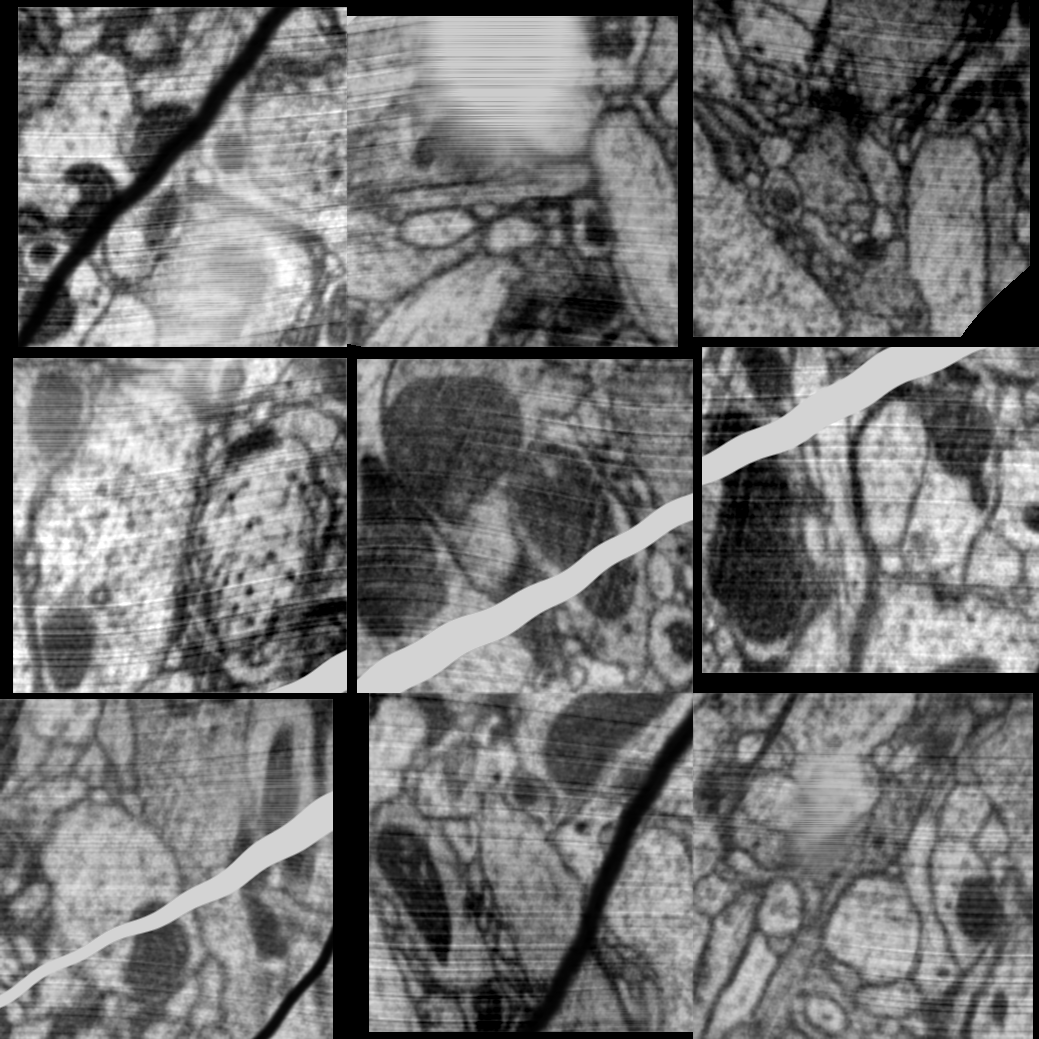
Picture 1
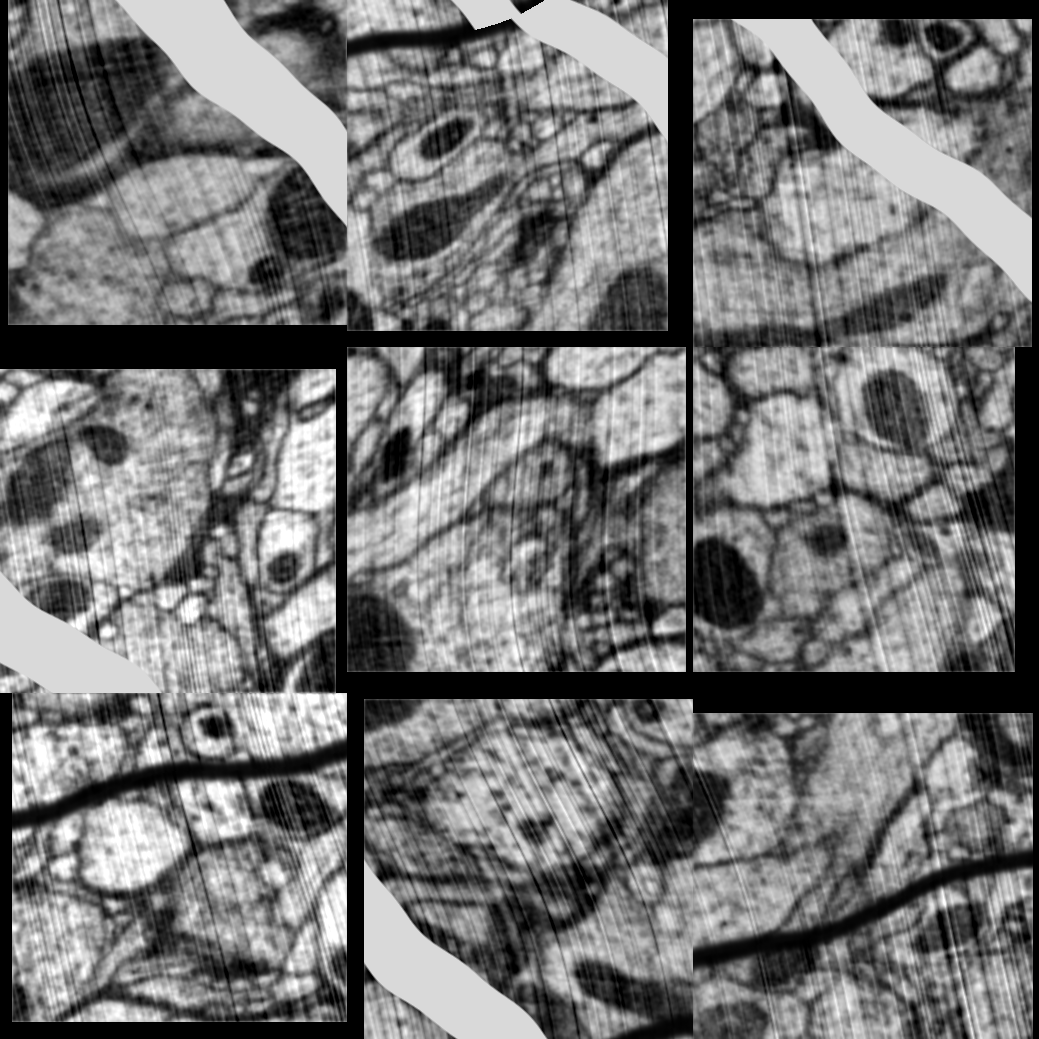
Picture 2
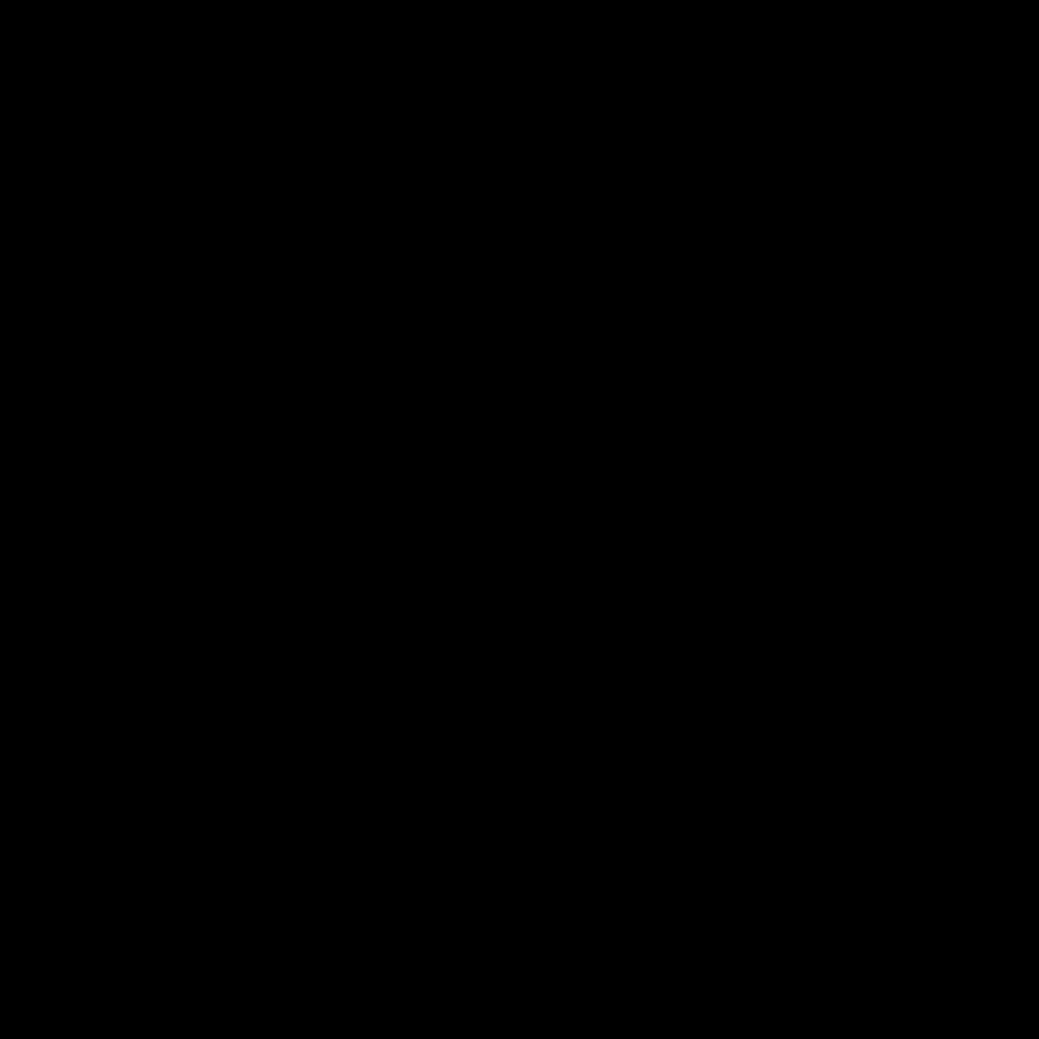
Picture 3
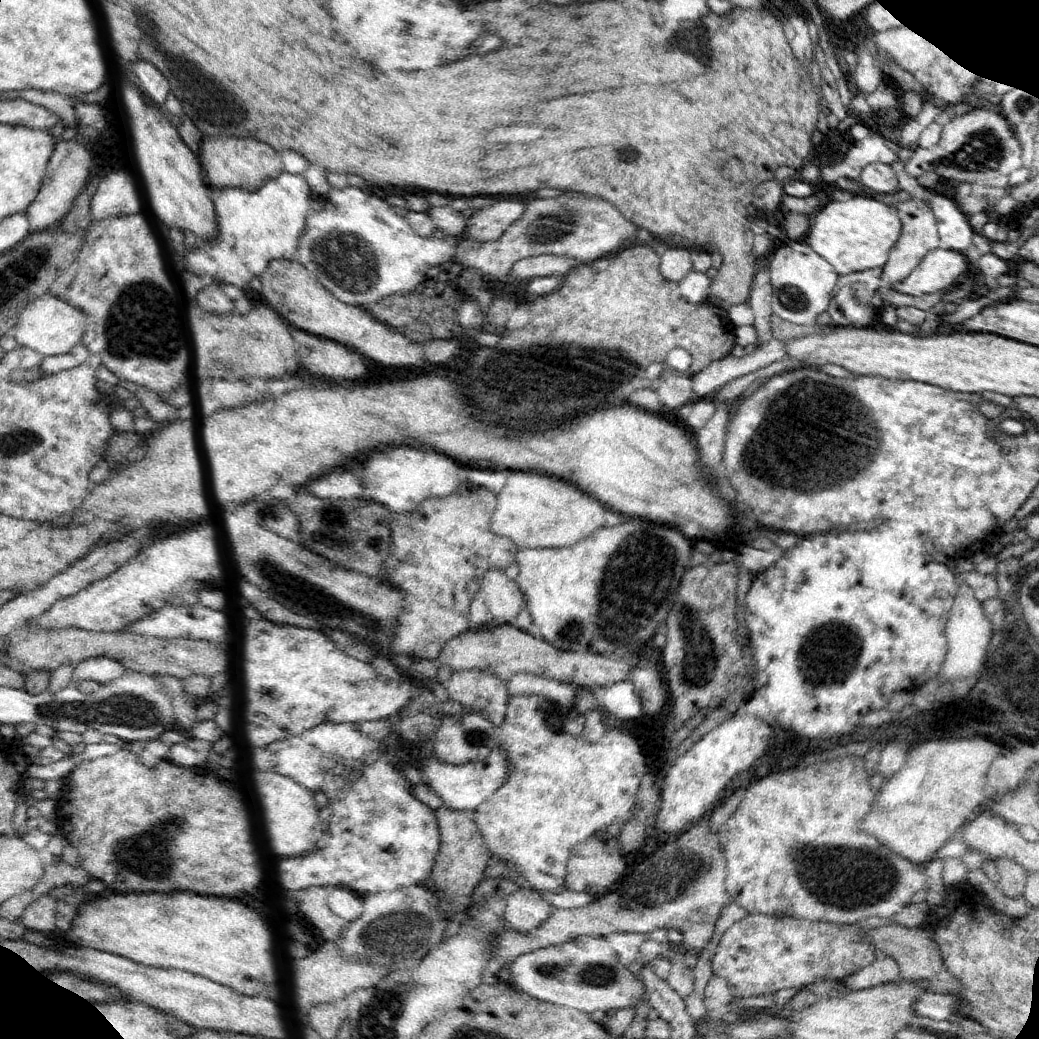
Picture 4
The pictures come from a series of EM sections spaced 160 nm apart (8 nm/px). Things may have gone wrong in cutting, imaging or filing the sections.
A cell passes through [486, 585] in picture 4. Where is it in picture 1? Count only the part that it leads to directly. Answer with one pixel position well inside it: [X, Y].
[994, 561]

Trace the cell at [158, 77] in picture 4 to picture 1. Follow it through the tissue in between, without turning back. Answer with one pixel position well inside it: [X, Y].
[434, 228]

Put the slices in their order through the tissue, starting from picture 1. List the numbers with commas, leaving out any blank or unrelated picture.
1, 2, 4

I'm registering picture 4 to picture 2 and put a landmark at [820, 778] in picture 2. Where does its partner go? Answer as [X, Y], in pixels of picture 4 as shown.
[106, 476]

